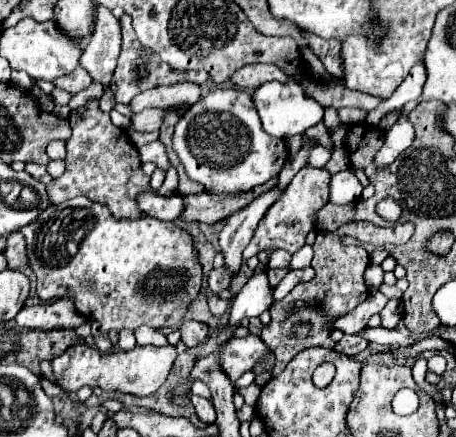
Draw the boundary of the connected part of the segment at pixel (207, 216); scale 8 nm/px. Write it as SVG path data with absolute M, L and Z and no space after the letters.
M254 187L254 191L244 191L242 195L210 195L210 191L202 191L186 197L186 211L182 213L184 221L200 221L200 223L216 223L220 219L228 219L238 209L246 207L254 197L272 187Z

